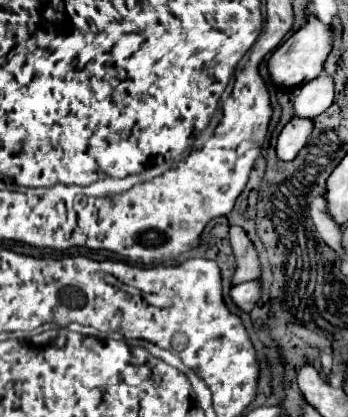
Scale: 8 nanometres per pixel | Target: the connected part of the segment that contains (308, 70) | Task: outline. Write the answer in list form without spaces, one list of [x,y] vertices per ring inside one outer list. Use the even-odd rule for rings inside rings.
[[[314,16],[308,18],[308,22],[290,36],[290,40],[286,40],[266,62],[268,74],[272,84],[276,84],[282,90],[292,90],[298,88],[310,80],[314,80],[324,66],[326,56],[332,50],[332,30],[328,26],[324,26],[320,20],[316,20]]]

